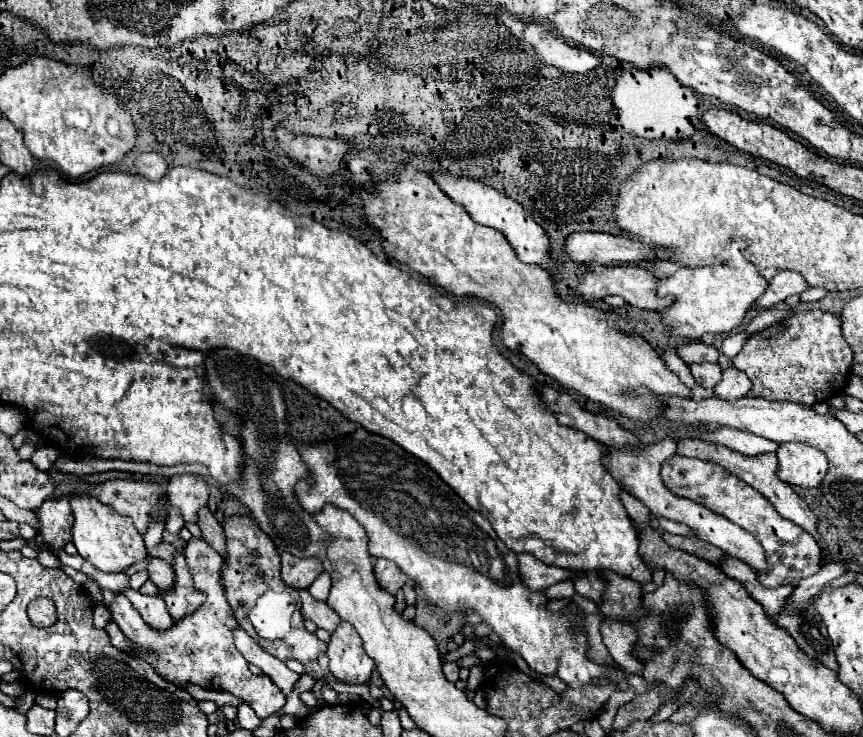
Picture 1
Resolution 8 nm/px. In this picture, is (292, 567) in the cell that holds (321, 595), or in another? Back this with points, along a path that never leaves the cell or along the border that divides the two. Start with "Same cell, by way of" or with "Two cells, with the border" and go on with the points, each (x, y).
Two cells, with the border (308, 589), (312, 585), (312, 582), (315, 582), (315, 579), (319, 577), (319, 575), (323, 571)

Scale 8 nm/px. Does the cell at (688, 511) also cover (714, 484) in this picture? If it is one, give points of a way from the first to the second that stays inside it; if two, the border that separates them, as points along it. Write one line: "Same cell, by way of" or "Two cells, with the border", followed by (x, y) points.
Two cells, with the border (671, 490), (676, 496), (691, 498), (694, 502), (703, 504), (706, 508), (723, 516)

